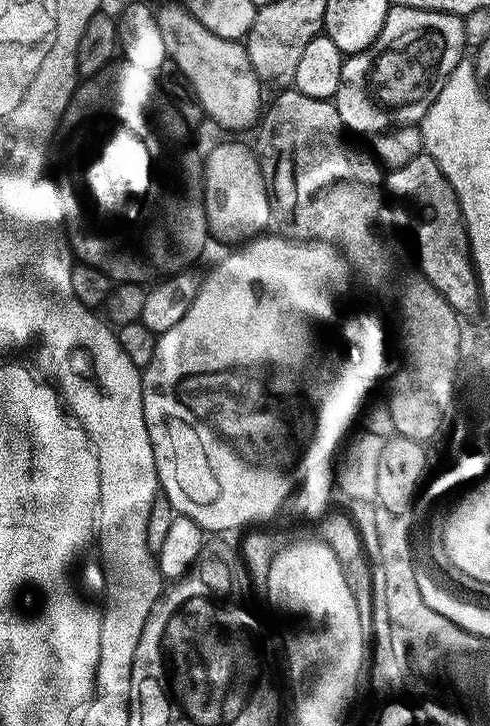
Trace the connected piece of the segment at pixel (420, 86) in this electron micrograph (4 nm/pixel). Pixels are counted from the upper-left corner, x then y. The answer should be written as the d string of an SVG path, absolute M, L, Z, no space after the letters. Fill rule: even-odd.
M410 6L389 7L382 34L378 34L366 52L351 53L342 66L334 103L347 131L377 131L372 121L372 100L378 107L392 112L396 119L393 121L418 122L434 98L438 98L446 78L465 59L464 48L464 21L452 12Z

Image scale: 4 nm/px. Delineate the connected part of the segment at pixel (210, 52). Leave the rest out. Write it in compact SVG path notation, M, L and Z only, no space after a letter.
M185 7L164 8L156 12L156 21L166 38L171 63L190 82L198 102L209 121L224 128L248 128L262 116L260 75L252 68L248 49L239 40L218 38L202 22L194 19Z

